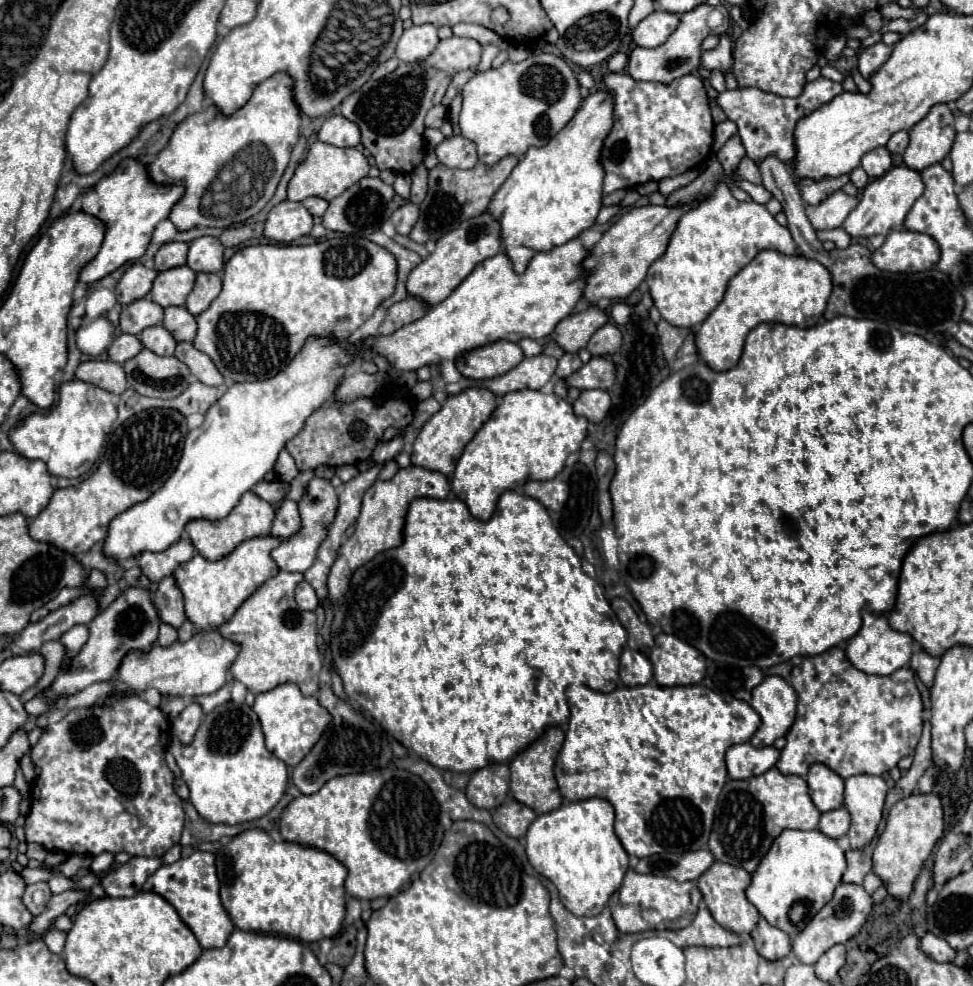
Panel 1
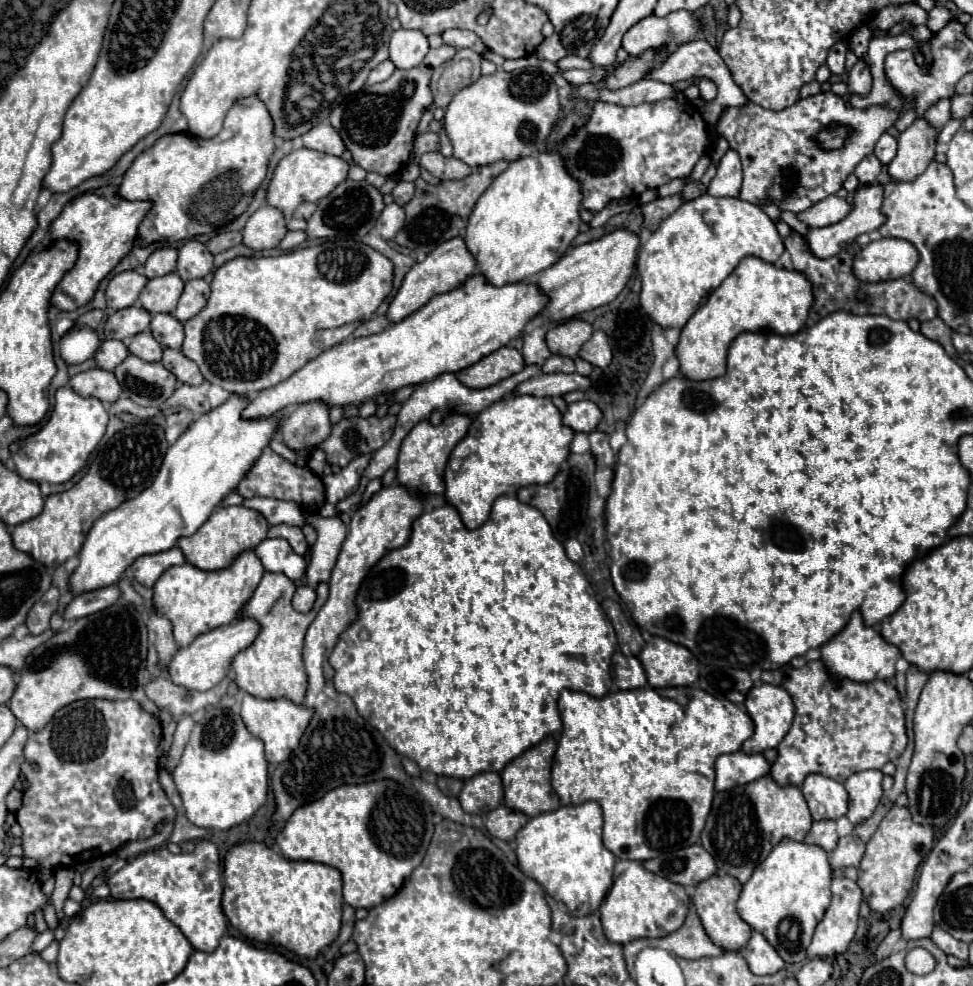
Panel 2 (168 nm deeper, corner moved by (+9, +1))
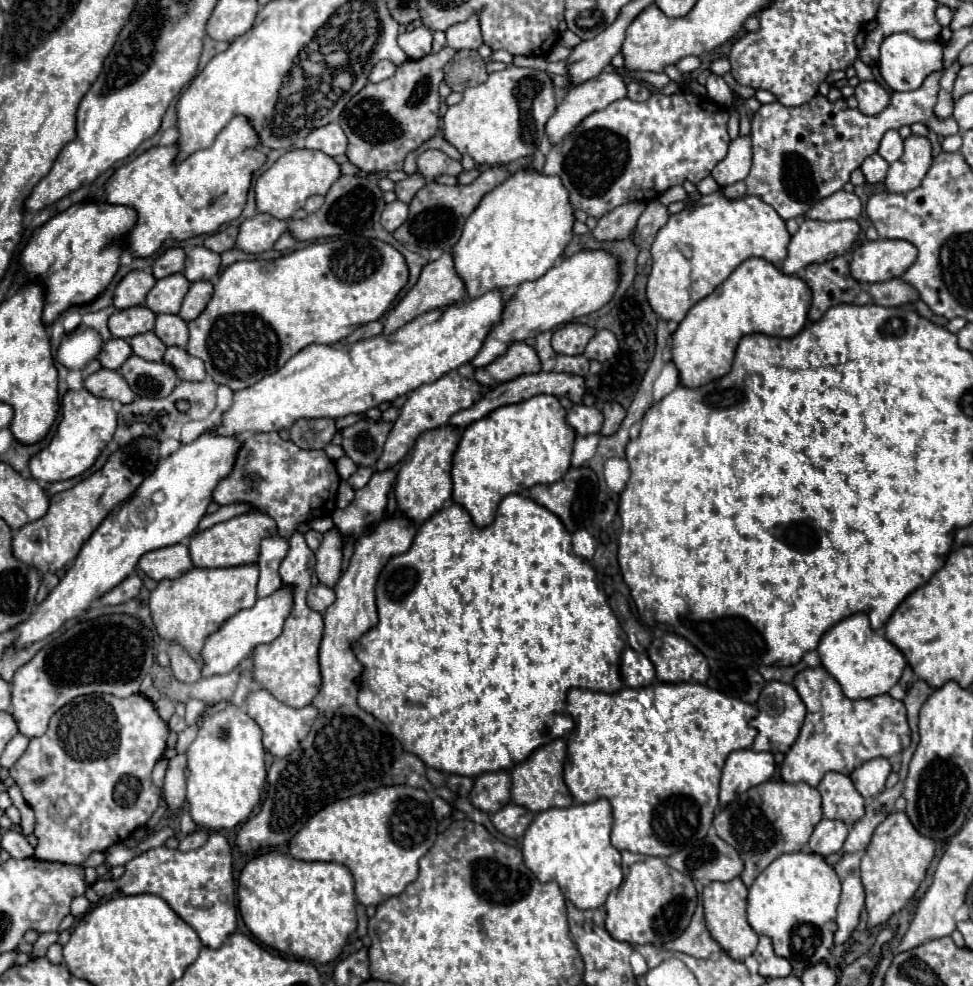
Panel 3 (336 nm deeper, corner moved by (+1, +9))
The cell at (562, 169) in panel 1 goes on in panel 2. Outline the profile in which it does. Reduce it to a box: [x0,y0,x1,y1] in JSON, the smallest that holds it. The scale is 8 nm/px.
[464,151,580,287]

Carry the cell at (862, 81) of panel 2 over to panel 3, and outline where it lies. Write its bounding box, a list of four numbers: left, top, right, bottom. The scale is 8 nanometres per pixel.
[854,81,890,115]

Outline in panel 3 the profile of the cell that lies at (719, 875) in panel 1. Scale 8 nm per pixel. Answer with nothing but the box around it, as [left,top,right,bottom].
[702,877,758,961]

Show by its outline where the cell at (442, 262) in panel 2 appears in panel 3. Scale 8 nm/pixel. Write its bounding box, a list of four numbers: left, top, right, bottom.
[384,253,466,335]

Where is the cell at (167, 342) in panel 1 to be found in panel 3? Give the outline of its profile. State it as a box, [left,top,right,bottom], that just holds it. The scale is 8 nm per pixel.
[130,331,166,361]

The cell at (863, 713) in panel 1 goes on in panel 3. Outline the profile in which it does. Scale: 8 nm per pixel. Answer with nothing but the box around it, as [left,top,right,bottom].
[780,665,910,787]

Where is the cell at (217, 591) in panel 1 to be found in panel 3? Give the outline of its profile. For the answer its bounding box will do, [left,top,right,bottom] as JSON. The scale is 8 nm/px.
[150,563,258,663]

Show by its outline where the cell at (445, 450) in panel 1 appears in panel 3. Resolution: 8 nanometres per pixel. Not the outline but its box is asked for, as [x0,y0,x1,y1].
[396,425,460,525]

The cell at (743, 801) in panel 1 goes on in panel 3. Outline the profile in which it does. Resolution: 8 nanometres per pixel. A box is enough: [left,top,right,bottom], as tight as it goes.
[714,781,822,887]

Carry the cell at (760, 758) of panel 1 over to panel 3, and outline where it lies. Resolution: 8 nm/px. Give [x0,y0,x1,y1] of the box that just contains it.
[720,749,774,807]

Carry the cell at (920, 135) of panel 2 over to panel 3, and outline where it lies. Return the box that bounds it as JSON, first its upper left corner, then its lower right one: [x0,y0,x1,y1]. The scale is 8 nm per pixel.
[886,135,932,193]

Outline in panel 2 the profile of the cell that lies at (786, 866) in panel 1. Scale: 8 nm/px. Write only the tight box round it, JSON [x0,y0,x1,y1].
[738,839,832,965]

